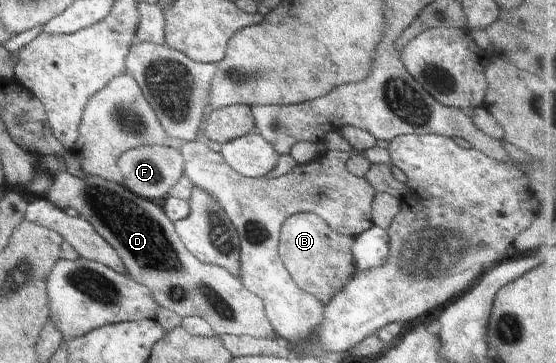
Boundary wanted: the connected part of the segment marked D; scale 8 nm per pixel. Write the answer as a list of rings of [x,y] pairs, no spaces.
[[[69,172],[58,173],[45,198],[58,208],[72,207],[119,254],[128,275],[149,289],[157,305],[185,316],[204,319],[217,336],[275,337],[266,318],[264,303],[229,270],[203,263],[183,243],[174,223],[164,209],[135,195],[122,185],[102,177],[85,174],[82,178]]]

